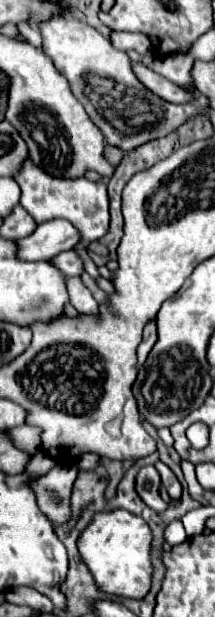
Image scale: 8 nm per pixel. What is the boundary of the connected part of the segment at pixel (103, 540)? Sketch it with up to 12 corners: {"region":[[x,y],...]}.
{"region":[[99,511],[77,539],[97,589],[143,599],[151,529]]}

